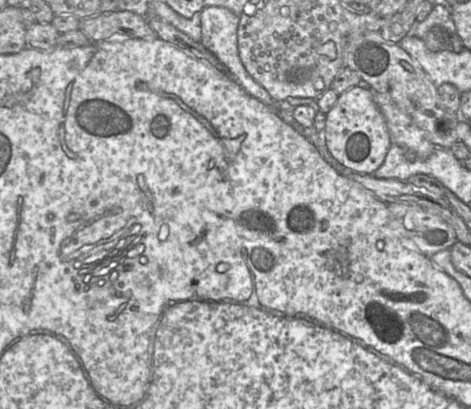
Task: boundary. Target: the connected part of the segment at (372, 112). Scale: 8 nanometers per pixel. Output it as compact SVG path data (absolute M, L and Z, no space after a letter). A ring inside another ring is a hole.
M362 83L338 96L335 105L326 113L326 125L322 136L328 151L339 163L366 175L372 175L382 165L392 145L386 119L374 101L372 90Z

